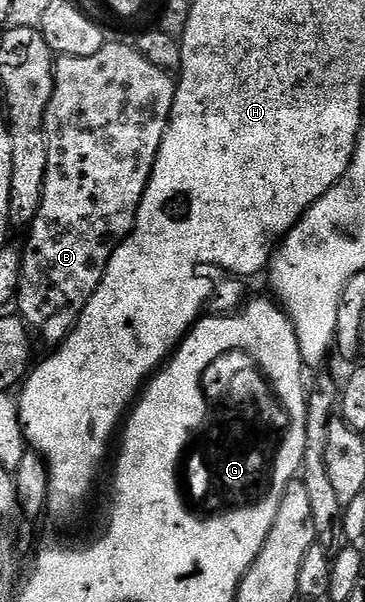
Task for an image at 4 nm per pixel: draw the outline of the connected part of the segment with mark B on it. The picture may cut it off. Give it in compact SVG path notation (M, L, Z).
M107 42L92 57L72 57L63 55L54 64L54 89L50 92L50 100L44 113L42 122L42 136L44 137L44 149L46 150L46 168L44 169L44 189L42 190L42 204L36 213L33 223L28 228L30 236L26 239L26 247L21 248L22 264L20 265L20 277L18 278L18 293L16 296L16 311L23 323L30 328L35 336L38 335L49 345L57 345L69 337L75 321L80 317L84 305L92 297L92 293L100 285L104 277L104 269L112 257L112 253L134 228L138 206L142 200L142 194L150 180L150 174L154 168L154 162L158 156L158 150L162 144L162 138L166 132L166 126L172 113L174 104L175 80L171 72L161 71L152 61L148 61L138 52L137 46L126 43Z

